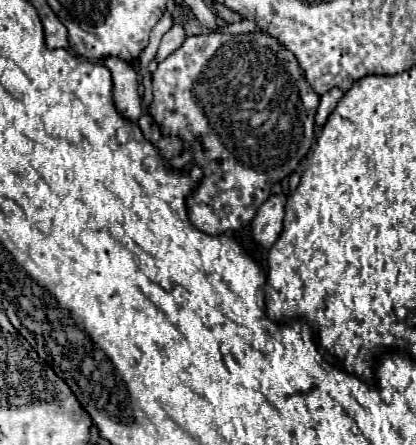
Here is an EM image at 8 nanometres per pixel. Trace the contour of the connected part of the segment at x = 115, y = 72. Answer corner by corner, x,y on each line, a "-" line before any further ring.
107,57
105,65
113,77
113,99
119,113
131,121
137,121
143,113
143,105
137,93
139,83
135,67
121,57

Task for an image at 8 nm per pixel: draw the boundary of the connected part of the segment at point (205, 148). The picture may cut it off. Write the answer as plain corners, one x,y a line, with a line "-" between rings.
213,31
213,33
207,33
207,35
193,35
193,37
187,37
185,43
175,53
171,53
165,61
161,61
157,71
153,73
153,101
147,107
147,111
159,123
163,135
177,135
193,149
193,163
197,163
203,169
203,173
205,173
205,177
199,183
199,187
191,193
191,199
187,199
191,223
195,227
199,227
199,231
203,231
207,235
221,235
221,233
227,233
227,231
237,231
239,227
249,223
257,215
259,207
271,197
271,185
275,181
281,181
283,177
287,177
299,165
301,157
307,155
307,151
311,149
317,105
319,105
319,95
307,83
307,79
305,79
305,75
303,75
303,71
299,67
297,57
287,47
283,47
275,37
271,37
267,33
229,35
229,33

